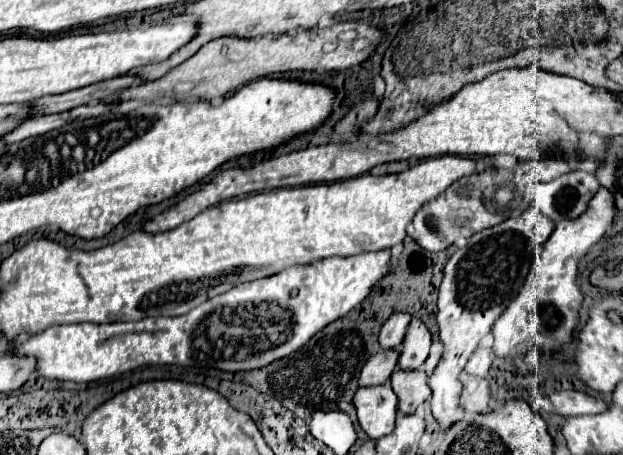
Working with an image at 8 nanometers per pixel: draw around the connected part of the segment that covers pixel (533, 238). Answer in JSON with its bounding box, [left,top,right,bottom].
[429,208,555,428]

